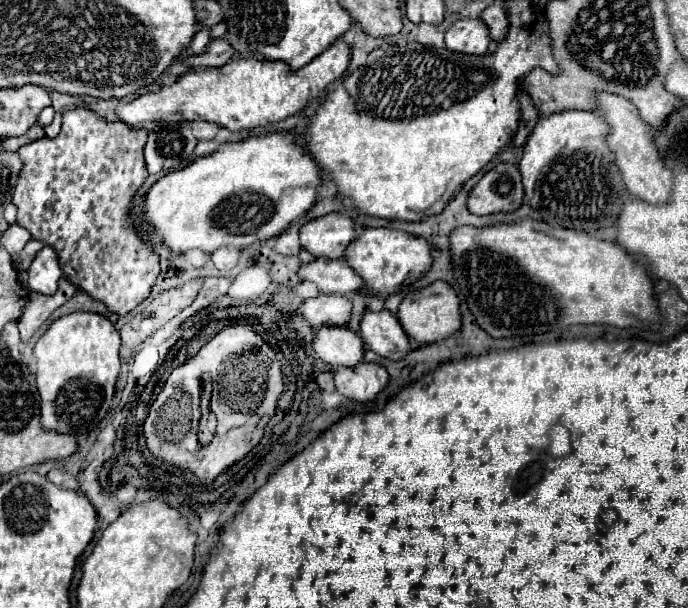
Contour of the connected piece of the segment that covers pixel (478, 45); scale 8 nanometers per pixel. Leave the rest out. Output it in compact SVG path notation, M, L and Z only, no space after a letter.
M460 18L444 36L446 48L464 54L486 54L490 44L488 28L478 18Z

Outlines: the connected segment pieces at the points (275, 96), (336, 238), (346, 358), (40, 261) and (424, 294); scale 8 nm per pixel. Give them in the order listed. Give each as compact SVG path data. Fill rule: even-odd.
M338 38L328 50L316 56L300 70L292 70L288 64L276 60L244 58L226 62L220 68L206 68L202 72L188 72L172 86L162 86L158 92L146 92L136 100L118 108L118 118L130 126L138 126L152 120L164 122L194 122L196 116L206 122L216 122L228 130L252 130L256 126L268 126L276 120L302 110L308 100L316 100L326 92L326 86L342 78L350 64L350 46Z
M326 214L300 228L300 244L316 258L340 258L354 240L354 222L346 214Z
M346 326L320 328L312 340L312 350L330 366L356 366L364 356L362 338Z
M44 246L36 258L32 260L28 268L28 286L30 290L36 290L40 294L52 294L56 292L58 278L62 276L62 270L58 266L58 258L52 246Z
M432 282L420 290L414 290L404 296L400 308L398 308L398 322L408 334L410 340L428 344L436 340L444 340L452 336L460 328L460 312L458 312L458 298L454 290L446 282Z

